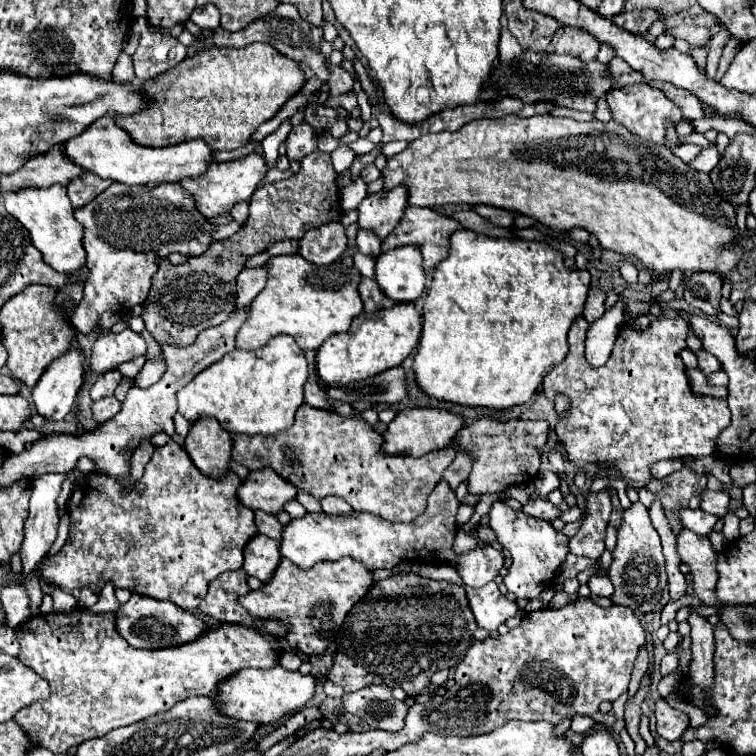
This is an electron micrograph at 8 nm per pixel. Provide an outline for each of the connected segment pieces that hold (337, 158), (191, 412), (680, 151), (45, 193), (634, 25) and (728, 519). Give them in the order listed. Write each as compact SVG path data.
M357 132L345 134L345 136L339 140L339 142L341 142L341 146L339 146L339 148L337 148L337 150L331 154L331 160L333 160L333 168L337 170L337 174L345 172L345 170L351 166L351 162L355 160L355 152L347 148L347 144L349 144L351 140L357 140Z
M275 336L265 348L259 350L233 350L227 352L217 364L211 364L205 368L205 372L199 372L187 386L183 386L177 392L177 404L179 412L193 424L199 418L211 416L217 418L219 424L231 432L231 434L273 434L283 432L289 428L295 420L297 408L303 404L303 384L309 376L307 360L301 348L297 348L295 340L291 336Z
M683 144L683 146L679 146L679 148L675 150L675 156L679 156L685 164L689 164L699 152L701 152L699 146L695 146L695 144Z
M61 184L51 188L21 188L17 192L5 192L3 204L31 234L33 246L43 254L43 260L57 272L77 272L85 264L85 250L81 244L81 224L73 216L67 190Z
M643 8L643 10L629 10L629 12L621 12L617 16L611 18L613 24L617 24L619 28L631 32L631 34L645 34L649 30L649 26L659 20L659 12L651 10L651 8Z
M735 514L725 516L725 526L723 526L723 536L731 542L739 538L739 518Z

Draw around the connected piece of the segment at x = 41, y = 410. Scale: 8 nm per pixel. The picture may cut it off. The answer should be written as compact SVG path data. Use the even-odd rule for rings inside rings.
M71 348L65 356L57 358L57 362L53 362L45 374L41 376L41 380L35 384L33 388L33 402L35 402L35 410L39 416L43 416L45 420L51 422L59 422L63 420L75 402L75 396L81 388L81 378L83 378L83 354L77 348Z

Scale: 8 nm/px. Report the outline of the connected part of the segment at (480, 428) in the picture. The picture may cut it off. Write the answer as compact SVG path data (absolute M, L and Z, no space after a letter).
M481 418L473 424L465 426L457 442L461 450L475 456L475 466L469 474L469 492L485 494L499 492L513 484L533 482L539 474L541 454L539 448L547 442L549 422L547 420L497 420L497 418Z

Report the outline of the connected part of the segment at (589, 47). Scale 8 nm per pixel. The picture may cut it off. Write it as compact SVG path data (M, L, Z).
M561 26L553 36L553 52L573 52L581 56L581 60L595 60L599 52L599 40L589 36L589 32L581 28Z

